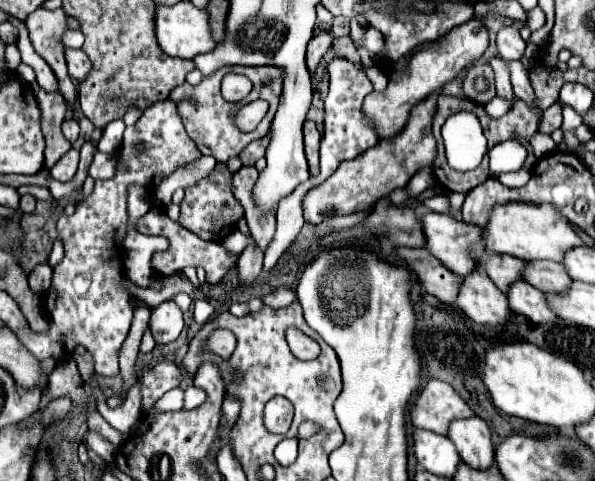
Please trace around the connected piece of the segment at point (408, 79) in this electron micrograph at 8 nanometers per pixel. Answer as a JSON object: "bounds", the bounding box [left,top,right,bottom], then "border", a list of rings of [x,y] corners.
{"bounds":[363,19,489,139],"border":[[[471,19],[471,21],[463,23],[461,27],[451,29],[439,41],[435,41],[435,49],[417,53],[411,59],[411,73],[399,73],[399,77],[389,77],[389,85],[383,93],[377,93],[377,91],[369,93],[367,101],[363,103],[363,111],[367,113],[367,117],[371,117],[375,121],[375,127],[379,129],[379,137],[391,139],[391,137],[399,135],[409,121],[411,109],[417,103],[429,99],[431,95],[441,93],[443,87],[449,81],[453,81],[459,71],[473,65],[483,55],[487,45],[489,45],[489,35],[487,35],[485,25],[479,19]]]}

